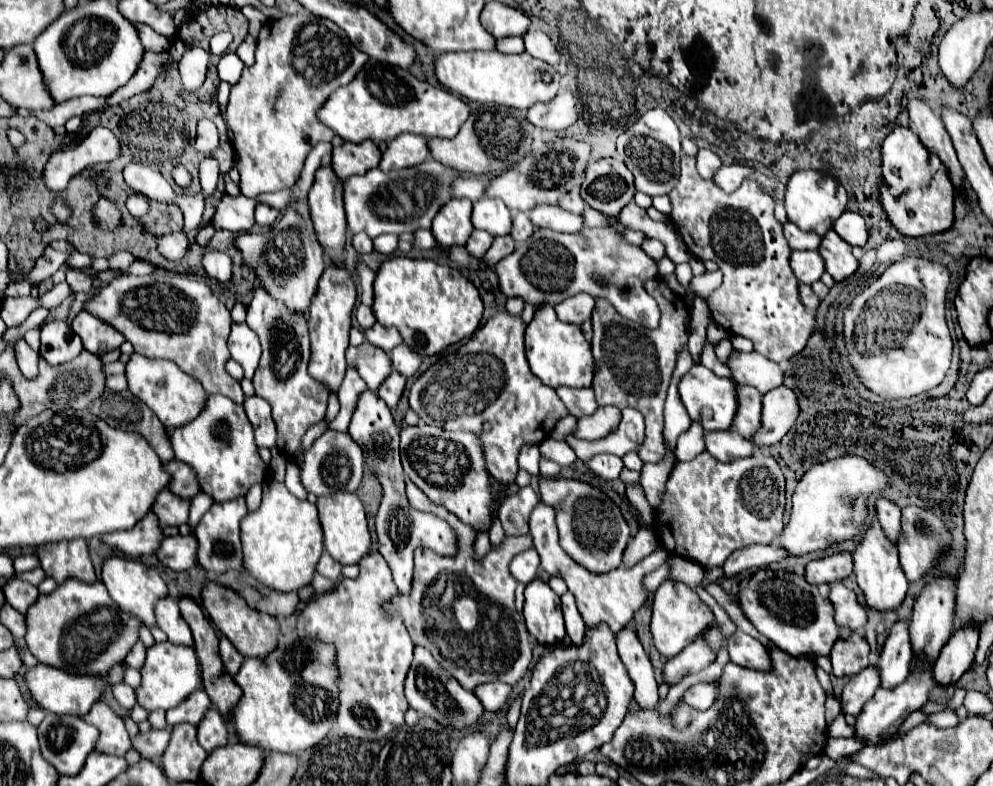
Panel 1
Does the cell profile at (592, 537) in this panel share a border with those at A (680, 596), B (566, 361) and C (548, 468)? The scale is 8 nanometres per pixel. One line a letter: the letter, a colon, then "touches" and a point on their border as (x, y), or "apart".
A: apart
B: apart
C: touches (550, 478)

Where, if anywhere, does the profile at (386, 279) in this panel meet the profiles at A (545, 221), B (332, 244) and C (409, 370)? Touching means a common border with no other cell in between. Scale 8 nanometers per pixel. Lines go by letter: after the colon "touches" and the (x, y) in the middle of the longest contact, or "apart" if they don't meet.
A: apart
B: apart
C: touches (412, 350)

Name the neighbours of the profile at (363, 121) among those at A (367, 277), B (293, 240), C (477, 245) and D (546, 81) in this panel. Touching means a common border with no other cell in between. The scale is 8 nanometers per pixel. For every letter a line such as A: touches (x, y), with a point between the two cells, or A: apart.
A: apart
B: apart
C: apart
D: touches (454, 93)

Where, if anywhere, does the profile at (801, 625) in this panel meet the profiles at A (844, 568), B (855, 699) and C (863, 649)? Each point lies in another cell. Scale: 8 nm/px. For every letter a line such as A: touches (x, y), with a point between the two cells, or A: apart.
A: touches (809, 581)
B: apart
C: touches (832, 646)

